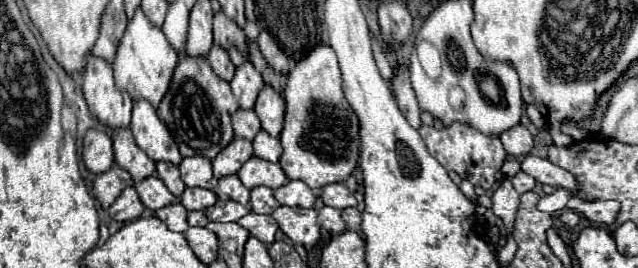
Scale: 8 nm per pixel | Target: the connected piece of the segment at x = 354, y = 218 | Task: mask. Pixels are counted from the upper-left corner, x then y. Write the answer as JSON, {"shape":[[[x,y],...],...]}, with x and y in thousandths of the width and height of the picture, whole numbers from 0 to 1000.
{"shape":[[[544,772],[544,780],[538,780],[534,810],[538,810],[538,825],[544,832],[544,854],[550,854],[550,862],[556,862],[556,869],[563,869],[563,877],[569,884],[569,862],[566,862],[566,795],[563,795],[560,772]]]}

